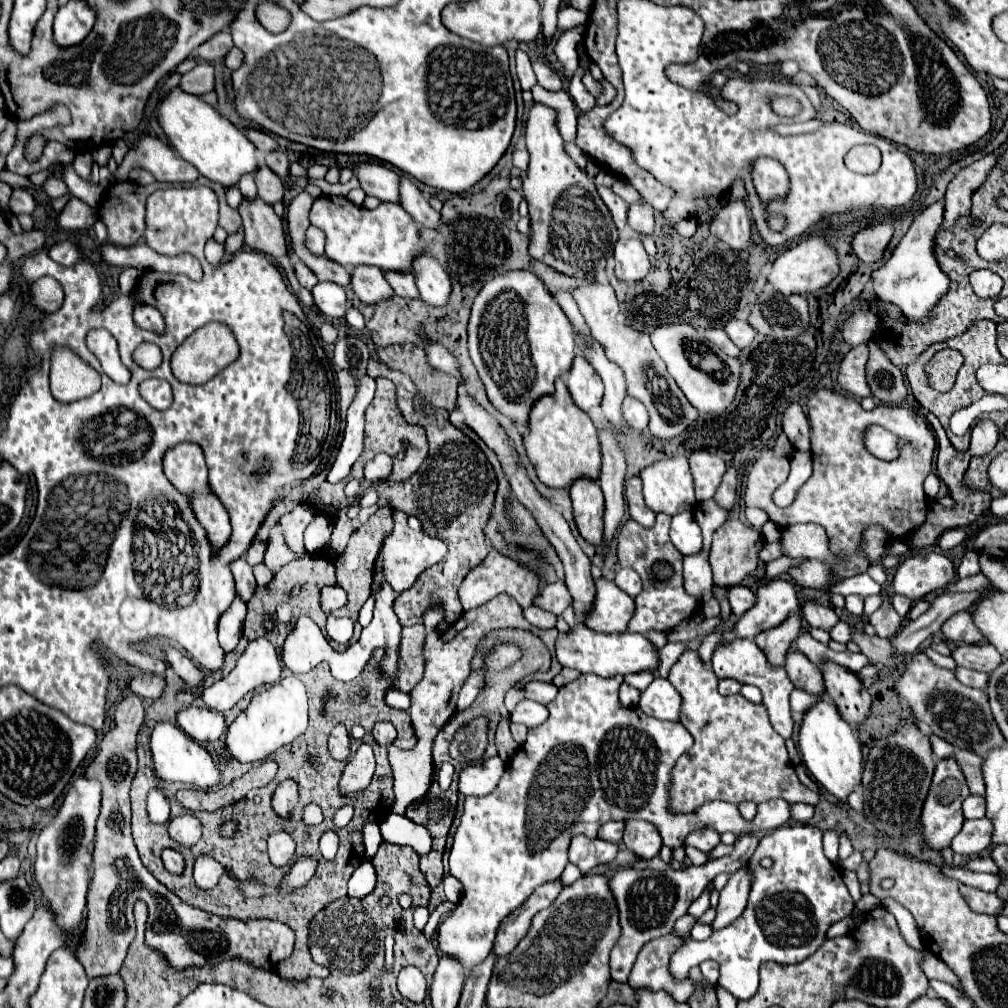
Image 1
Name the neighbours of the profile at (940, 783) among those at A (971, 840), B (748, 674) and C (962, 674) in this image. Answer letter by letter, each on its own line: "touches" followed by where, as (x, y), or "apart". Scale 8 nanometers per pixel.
A: touches (958, 832)
B: apart
C: apart

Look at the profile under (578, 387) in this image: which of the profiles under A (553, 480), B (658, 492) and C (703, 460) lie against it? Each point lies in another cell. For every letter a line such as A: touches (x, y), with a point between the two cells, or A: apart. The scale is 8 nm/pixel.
A: touches (572, 397)
B: apart
C: apart

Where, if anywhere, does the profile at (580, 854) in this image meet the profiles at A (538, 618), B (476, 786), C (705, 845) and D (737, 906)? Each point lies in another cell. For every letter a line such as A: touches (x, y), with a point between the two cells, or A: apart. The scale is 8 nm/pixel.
A: apart
B: apart
C: apart
D: apart

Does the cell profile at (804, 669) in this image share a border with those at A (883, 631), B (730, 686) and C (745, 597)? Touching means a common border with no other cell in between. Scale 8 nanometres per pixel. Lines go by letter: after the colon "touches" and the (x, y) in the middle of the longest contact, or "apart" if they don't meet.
A: apart
B: apart
C: apart

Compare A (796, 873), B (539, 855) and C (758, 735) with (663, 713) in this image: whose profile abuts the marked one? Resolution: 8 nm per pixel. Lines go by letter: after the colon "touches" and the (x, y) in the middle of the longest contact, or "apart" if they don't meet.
A: apart
B: touches (656, 717)
C: touches (678, 693)

